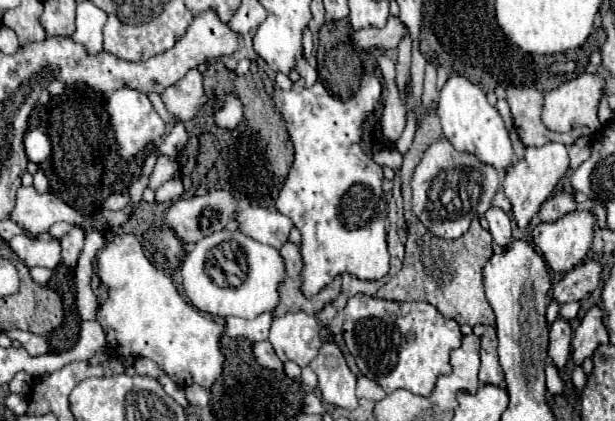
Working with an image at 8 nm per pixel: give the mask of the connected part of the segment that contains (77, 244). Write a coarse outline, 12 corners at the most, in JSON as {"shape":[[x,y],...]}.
{"shape":[[73,226],[61,238],[63,262],[75,268],[85,232]]}

